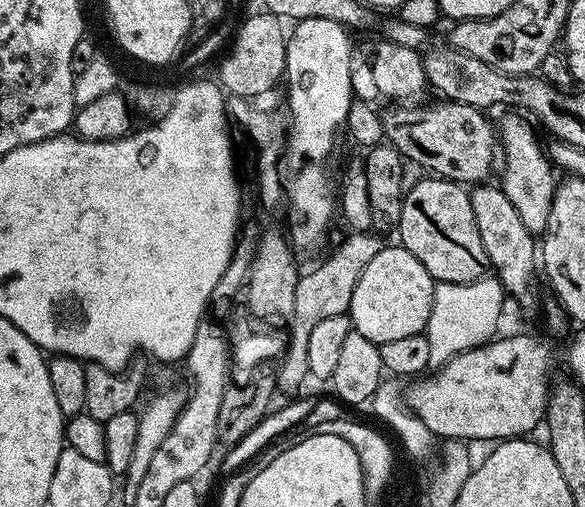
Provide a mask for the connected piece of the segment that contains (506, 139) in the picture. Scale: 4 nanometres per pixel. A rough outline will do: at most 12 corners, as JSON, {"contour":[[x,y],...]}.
{"contour":[[501,124],[501,187],[525,230],[542,234],[557,187],[538,134]]}

